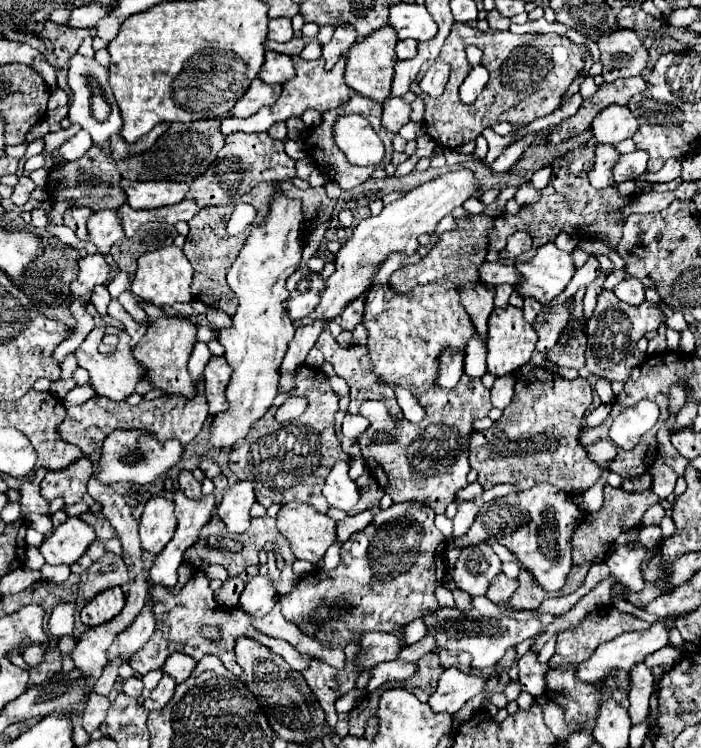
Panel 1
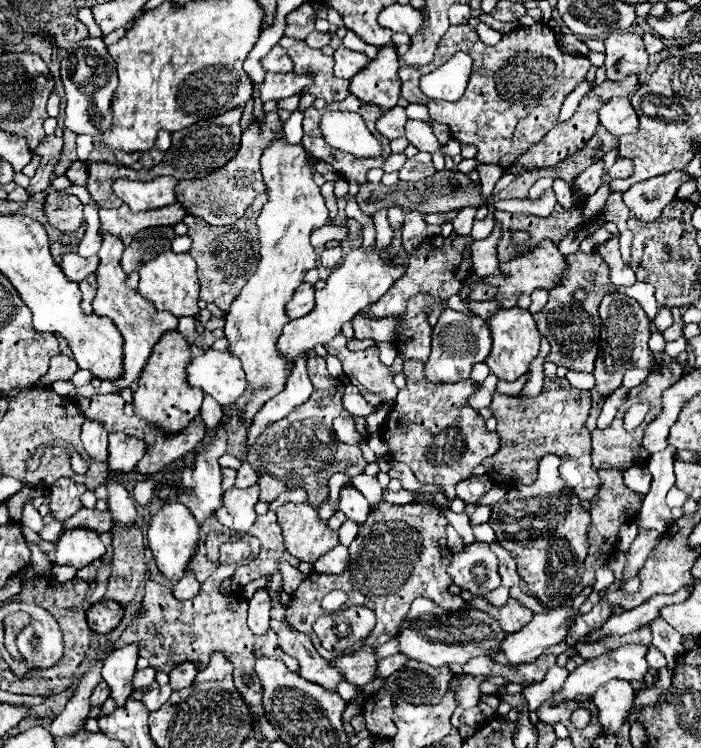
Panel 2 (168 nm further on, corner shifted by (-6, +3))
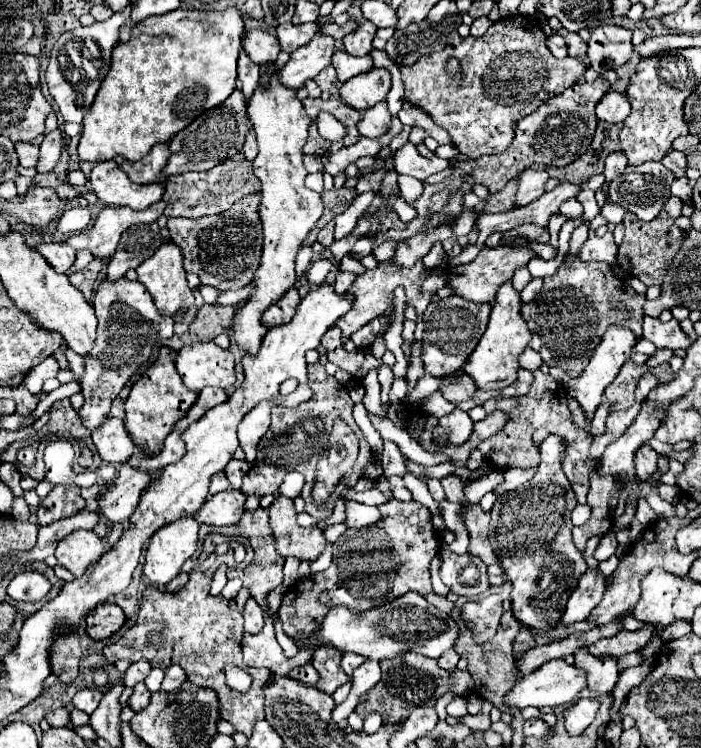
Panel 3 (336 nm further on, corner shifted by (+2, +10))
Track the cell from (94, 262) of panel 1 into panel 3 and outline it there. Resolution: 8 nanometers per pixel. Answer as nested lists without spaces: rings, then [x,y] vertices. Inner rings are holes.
[[[47,242],[47,244],[39,244],[37,252],[55,268],[55,272],[59,274],[69,274],[69,268],[75,262],[75,250],[69,244],[55,244],[55,242]]]

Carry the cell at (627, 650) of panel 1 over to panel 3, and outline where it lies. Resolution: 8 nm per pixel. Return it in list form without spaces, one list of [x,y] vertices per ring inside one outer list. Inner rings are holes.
[[[551,660],[545,666],[537,668],[535,672],[519,678],[513,686],[513,690],[509,690],[509,694],[505,696],[503,706],[507,708],[527,708],[527,706],[535,706],[535,708],[555,708],[561,704],[569,704],[573,702],[573,698],[585,688],[585,672],[579,670],[577,666],[567,664],[565,660]]]

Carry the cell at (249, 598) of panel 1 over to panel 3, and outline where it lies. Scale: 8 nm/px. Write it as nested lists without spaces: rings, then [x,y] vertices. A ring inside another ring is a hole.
[[[255,598],[247,600],[245,610],[243,610],[243,618],[245,618],[245,632],[249,632],[249,634],[257,634],[265,626],[263,608],[255,602]]]

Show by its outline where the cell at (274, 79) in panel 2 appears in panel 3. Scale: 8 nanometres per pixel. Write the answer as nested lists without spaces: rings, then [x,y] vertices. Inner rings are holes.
[[[315,34],[315,38],[297,48],[291,54],[291,60],[279,70],[279,80],[287,88],[303,88],[305,80],[315,78],[323,68],[331,64],[331,56],[335,52],[335,38],[327,34]]]

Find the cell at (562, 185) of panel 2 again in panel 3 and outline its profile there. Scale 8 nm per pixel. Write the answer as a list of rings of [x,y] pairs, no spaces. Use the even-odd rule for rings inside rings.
[[[567,200],[567,202],[561,204],[559,212],[561,212],[563,216],[567,216],[569,220],[577,220],[579,216],[583,216],[583,206],[581,206],[577,200]]]

